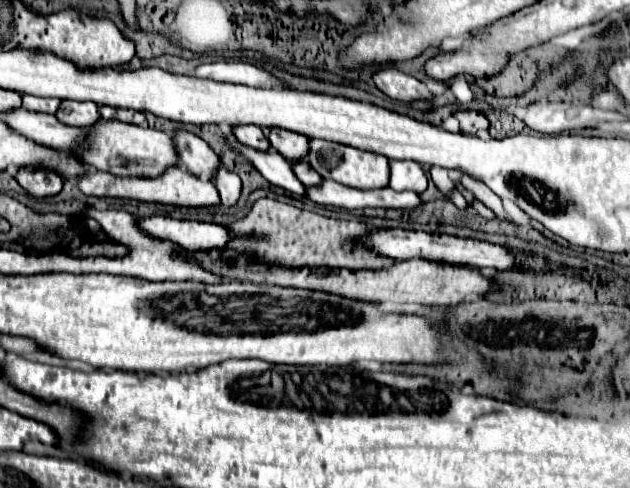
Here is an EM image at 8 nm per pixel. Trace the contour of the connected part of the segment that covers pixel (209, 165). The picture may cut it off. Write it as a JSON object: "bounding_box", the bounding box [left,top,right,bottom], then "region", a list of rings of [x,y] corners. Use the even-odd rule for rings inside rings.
{"bounding_box":[175,131,221,179],"region":[[[175,131],[175,145],[179,151],[179,161],[189,169],[191,175],[201,179],[213,179],[221,167],[221,159],[215,151],[197,135],[187,131]]]}

